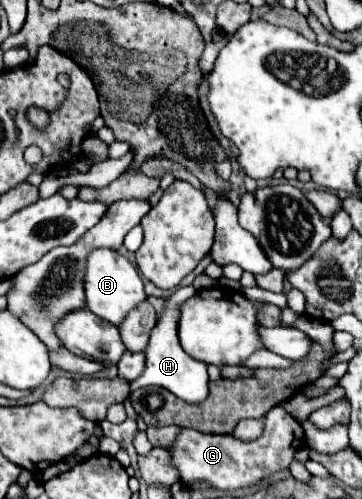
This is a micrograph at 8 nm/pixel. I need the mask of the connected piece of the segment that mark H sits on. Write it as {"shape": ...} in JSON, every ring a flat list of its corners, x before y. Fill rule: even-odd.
{"shape":[[181,287,173,295,167,297,165,309,157,317,157,323,151,329,151,335,149,335,149,345,145,349,147,367,135,381,129,383,129,393,133,393,135,389,141,389,141,387,157,385,157,387,163,387,163,389,171,391,173,395,177,395,179,399,183,399,187,403,201,403,203,399,207,399,207,395,209,395,207,365,203,361,197,361,191,355,187,355,183,351,181,343,179,343,179,337,177,337,177,325,179,325,177,319,181,315,181,305,193,295,195,295,195,287]]}

